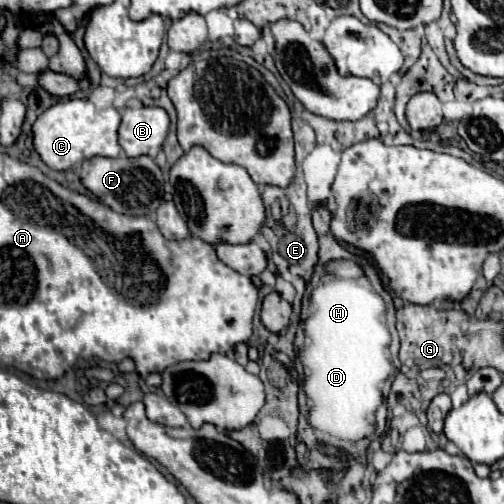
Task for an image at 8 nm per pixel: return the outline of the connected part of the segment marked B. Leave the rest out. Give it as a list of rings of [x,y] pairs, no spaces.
[[[126,108],[122,110],[122,124],[118,130],[118,142],[124,150],[126,156],[150,156],[154,158],[158,154],[158,150],[162,148],[162,142],[168,134],[168,126],[170,126],[170,118],[162,108]]]

